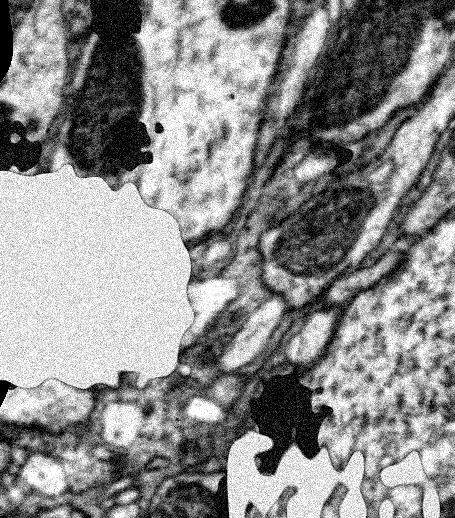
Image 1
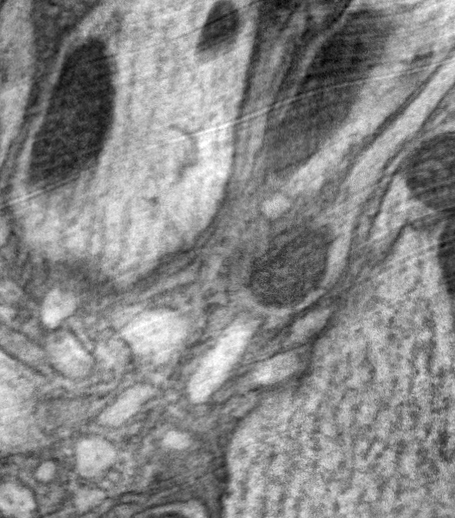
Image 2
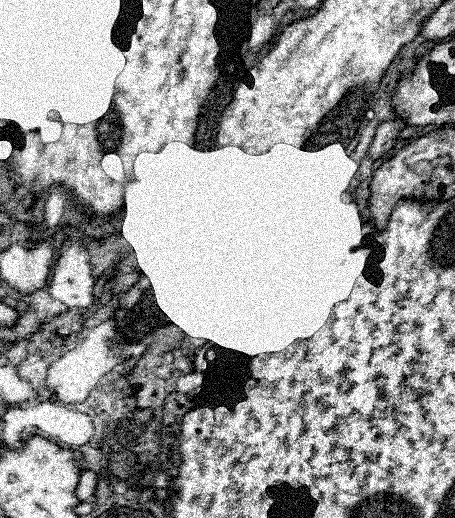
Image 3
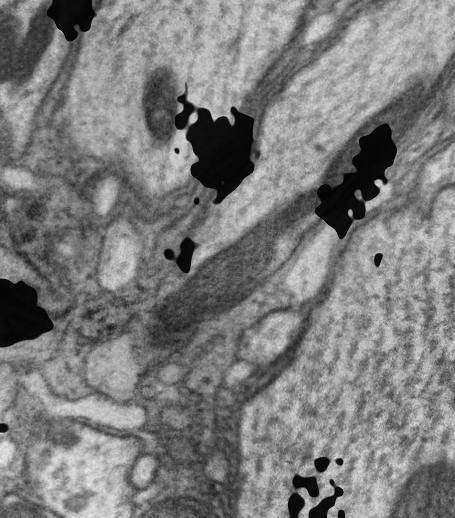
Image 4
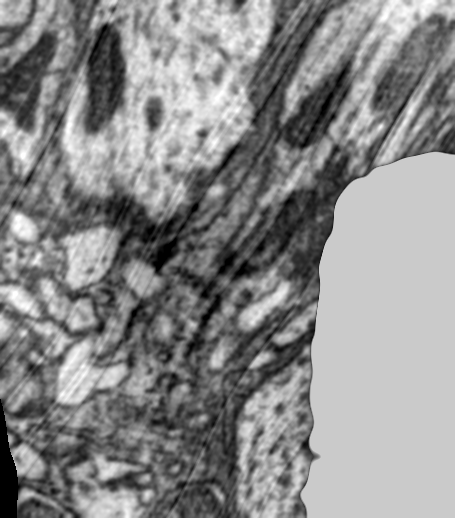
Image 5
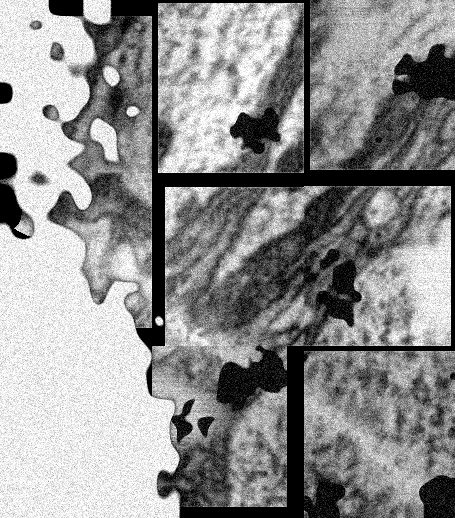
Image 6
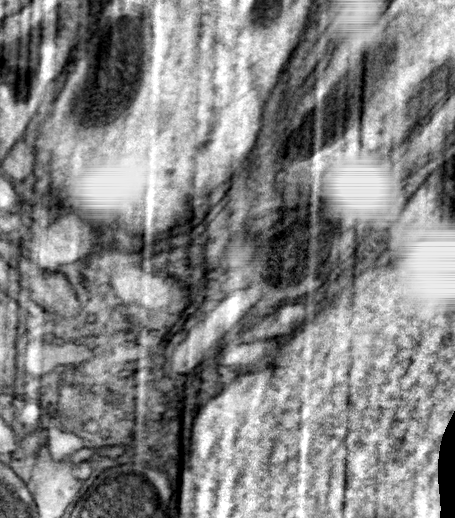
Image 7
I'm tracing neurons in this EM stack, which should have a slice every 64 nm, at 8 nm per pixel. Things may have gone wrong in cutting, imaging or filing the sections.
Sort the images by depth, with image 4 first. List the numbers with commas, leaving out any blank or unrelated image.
4, 3, 6, 5, 7, 2, 1

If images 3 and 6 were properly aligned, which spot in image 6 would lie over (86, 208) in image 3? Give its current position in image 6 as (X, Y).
(135, 185)

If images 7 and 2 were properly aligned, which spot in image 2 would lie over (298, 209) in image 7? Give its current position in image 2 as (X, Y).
(287, 233)

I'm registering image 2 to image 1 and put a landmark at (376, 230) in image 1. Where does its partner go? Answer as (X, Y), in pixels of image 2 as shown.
(341, 261)

